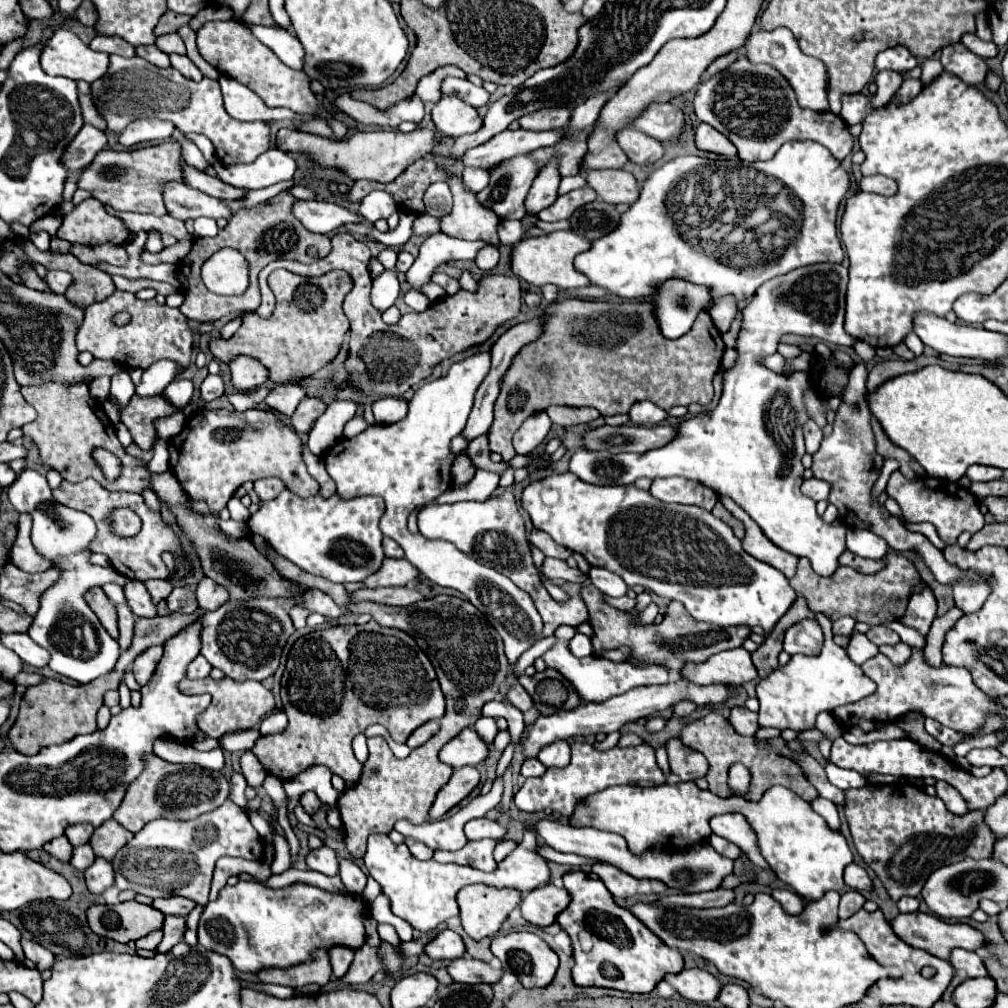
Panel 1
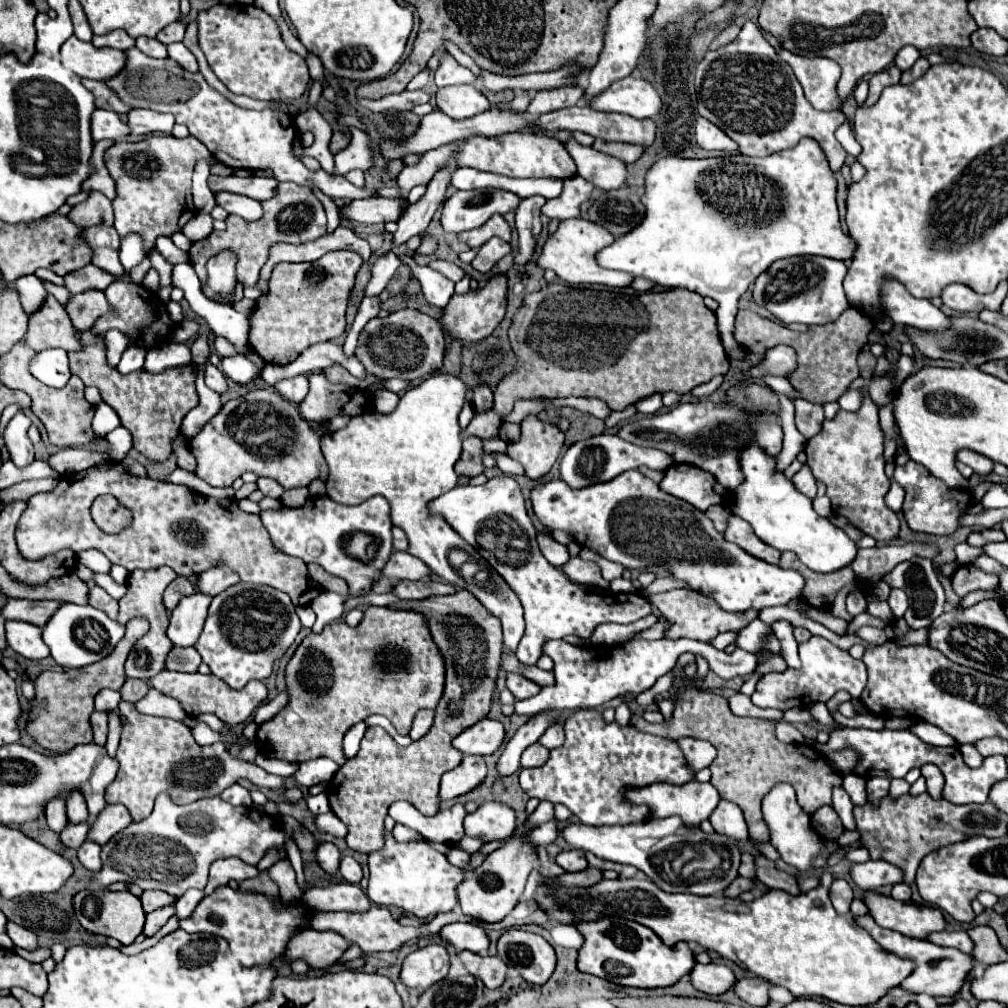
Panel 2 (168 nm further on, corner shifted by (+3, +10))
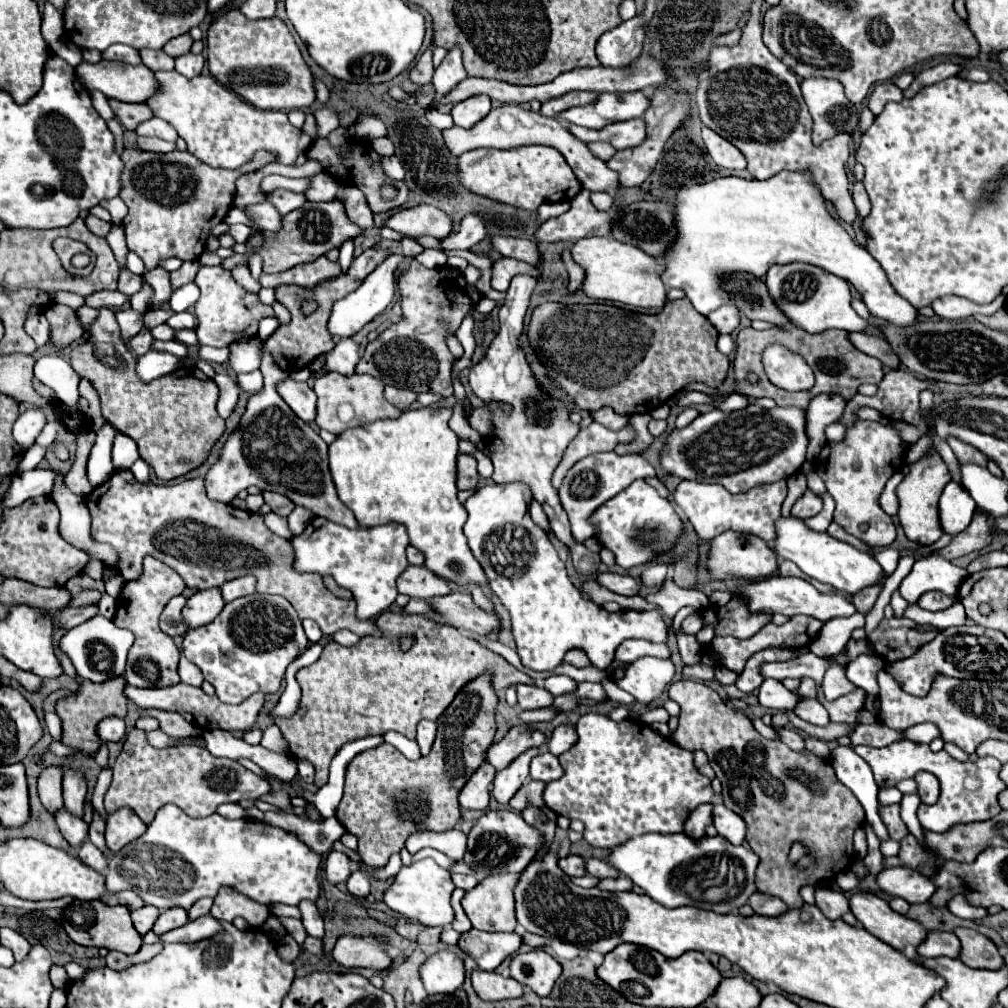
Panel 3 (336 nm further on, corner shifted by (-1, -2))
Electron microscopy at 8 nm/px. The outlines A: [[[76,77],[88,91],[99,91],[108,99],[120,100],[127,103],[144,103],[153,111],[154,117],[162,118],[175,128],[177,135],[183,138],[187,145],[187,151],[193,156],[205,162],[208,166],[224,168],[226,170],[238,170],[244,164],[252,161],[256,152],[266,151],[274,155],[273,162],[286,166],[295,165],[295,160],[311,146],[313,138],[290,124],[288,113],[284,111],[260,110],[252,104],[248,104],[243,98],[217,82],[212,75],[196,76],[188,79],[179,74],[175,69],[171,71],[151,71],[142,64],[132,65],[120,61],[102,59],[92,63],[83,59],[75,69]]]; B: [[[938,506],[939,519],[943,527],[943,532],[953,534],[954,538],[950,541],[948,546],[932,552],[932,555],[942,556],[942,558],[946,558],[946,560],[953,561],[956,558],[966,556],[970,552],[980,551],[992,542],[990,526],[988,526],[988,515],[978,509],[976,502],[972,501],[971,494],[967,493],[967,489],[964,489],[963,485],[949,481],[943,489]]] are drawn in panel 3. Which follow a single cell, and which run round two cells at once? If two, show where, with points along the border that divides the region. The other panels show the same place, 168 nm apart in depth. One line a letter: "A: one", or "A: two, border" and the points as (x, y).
A: two, border (154, 72), (157, 90), (143, 102)
B: two, border (977, 509), (972, 514), (966, 527), (954, 535)

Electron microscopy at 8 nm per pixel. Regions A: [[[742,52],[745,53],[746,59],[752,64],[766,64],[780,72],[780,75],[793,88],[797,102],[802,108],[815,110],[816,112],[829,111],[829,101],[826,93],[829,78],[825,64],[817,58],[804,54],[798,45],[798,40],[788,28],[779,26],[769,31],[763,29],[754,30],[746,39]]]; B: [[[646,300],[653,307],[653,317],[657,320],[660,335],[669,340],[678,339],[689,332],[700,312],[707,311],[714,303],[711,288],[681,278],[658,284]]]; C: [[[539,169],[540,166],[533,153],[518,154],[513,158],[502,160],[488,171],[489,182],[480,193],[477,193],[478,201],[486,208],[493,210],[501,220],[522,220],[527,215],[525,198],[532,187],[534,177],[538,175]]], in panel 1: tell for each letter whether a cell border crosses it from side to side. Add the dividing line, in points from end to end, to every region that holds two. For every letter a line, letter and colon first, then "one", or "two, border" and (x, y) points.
A: one
B: one
C: one

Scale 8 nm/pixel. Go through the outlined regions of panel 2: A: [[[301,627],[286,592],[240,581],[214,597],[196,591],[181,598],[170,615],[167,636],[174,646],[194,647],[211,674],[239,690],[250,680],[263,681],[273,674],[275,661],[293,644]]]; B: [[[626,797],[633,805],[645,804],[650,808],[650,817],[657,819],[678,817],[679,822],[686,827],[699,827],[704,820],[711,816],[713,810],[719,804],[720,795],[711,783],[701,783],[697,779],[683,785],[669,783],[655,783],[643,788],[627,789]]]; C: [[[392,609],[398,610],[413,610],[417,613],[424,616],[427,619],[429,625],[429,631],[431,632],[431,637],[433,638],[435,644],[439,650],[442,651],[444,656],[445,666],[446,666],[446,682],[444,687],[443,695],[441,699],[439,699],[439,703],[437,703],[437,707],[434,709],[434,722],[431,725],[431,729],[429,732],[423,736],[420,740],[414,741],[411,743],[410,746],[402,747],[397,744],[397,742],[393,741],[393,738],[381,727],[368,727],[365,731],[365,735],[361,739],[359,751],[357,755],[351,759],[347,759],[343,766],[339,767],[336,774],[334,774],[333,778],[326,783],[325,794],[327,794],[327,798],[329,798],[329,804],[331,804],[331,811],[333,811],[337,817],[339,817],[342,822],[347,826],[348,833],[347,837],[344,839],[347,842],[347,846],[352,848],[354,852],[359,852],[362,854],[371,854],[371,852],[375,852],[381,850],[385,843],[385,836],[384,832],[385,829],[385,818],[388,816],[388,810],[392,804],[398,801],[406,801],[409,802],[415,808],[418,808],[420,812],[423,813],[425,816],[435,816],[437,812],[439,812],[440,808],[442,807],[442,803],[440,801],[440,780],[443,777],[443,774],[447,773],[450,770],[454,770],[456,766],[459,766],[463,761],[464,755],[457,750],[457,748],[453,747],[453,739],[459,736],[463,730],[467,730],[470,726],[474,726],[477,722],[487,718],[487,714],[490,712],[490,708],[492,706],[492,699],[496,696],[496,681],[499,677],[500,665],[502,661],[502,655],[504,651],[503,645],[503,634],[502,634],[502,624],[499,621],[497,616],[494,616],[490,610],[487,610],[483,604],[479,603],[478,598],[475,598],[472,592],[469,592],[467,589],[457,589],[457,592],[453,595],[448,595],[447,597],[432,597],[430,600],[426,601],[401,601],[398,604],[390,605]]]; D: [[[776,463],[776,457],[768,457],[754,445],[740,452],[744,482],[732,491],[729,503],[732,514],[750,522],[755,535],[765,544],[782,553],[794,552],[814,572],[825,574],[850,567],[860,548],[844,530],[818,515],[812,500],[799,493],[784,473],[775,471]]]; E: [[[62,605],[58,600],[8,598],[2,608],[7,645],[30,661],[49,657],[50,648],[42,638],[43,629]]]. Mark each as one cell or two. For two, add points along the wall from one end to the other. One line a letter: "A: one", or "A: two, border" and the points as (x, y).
A: two, border (213, 597), (208, 606), (201, 631), (193, 644), (194, 646)
B: one
C: one
D: one
E: two, border (6, 620), (21, 619), (41, 627)

